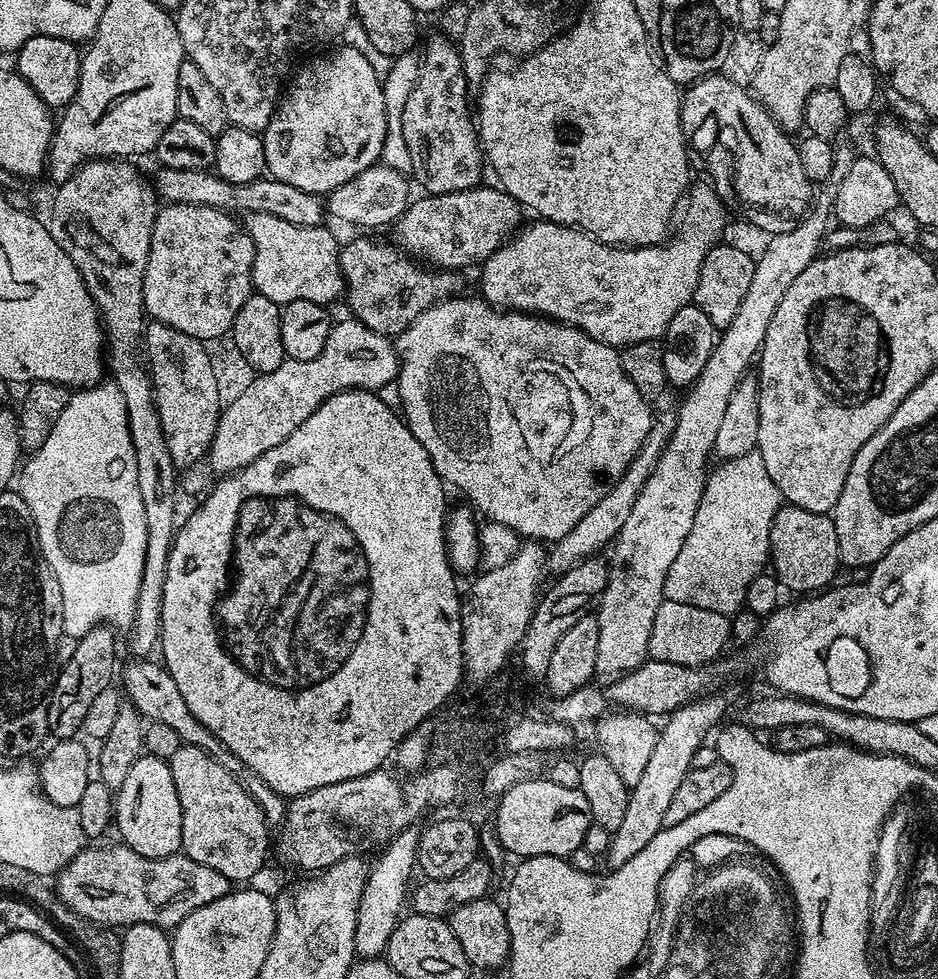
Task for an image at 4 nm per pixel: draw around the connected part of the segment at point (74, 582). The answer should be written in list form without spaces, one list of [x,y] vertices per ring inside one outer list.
[[[115,382],[93,384],[90,388],[81,388],[69,395],[68,404],[62,410],[62,414],[58,414],[58,422],[54,422],[54,430],[50,430],[46,442],[42,442],[40,449],[31,453],[23,461],[18,472],[18,484],[19,480],[18,491],[32,515],[32,527],[40,555],[50,566],[50,570],[58,582],[58,590],[62,594],[62,626],[65,633],[76,632],[75,635],[81,637],[85,636],[90,629],[103,624],[116,630],[121,630],[120,628],[131,629],[132,619],[136,613],[136,603],[138,602],[138,586],[142,586],[142,570],[146,562],[146,518],[144,517],[142,494],[138,488],[136,455],[130,438],[126,400],[122,398],[122,390],[118,390]]]

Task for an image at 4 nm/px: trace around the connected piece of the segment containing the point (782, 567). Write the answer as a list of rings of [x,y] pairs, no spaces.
[[[781,503],[778,514],[774,514],[774,526],[770,526],[770,568],[781,589],[796,594],[816,594],[833,583],[836,571],[841,571],[840,551],[838,550],[838,530],[831,515],[814,510],[802,510],[802,506]]]

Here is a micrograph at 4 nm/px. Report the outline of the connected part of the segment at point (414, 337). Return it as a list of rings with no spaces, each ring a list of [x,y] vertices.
[[[457,294],[427,308],[404,331],[395,337],[396,355],[400,358],[400,374],[394,381],[394,388],[400,391],[402,419],[408,428],[422,442],[426,454],[430,454],[430,462],[440,475],[445,485],[457,488],[465,496],[467,503],[481,517],[502,522],[502,526],[510,526],[521,538],[532,542],[555,542],[570,534],[590,509],[622,478],[626,466],[638,454],[638,450],[646,442],[646,434],[650,434],[650,426],[654,419],[649,401],[626,378],[626,370],[622,370],[620,352],[610,344],[603,344],[586,335],[581,328],[573,324],[565,324],[559,320],[549,320],[546,316],[537,316],[531,312],[501,310],[492,307],[479,295]]]

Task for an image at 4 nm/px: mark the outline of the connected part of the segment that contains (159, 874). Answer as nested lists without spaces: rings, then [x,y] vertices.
[[[122,842],[115,843],[109,848],[93,848],[93,846],[83,848],[64,868],[61,868],[54,880],[56,892],[60,895],[59,903],[92,924],[101,926],[153,924],[165,930],[172,930],[190,914],[194,914],[194,910],[222,898],[230,891],[230,881],[226,878],[226,874],[218,874],[218,870],[210,870],[210,866],[202,866],[186,855],[177,854],[167,856],[164,860],[155,860],[130,850]]]

